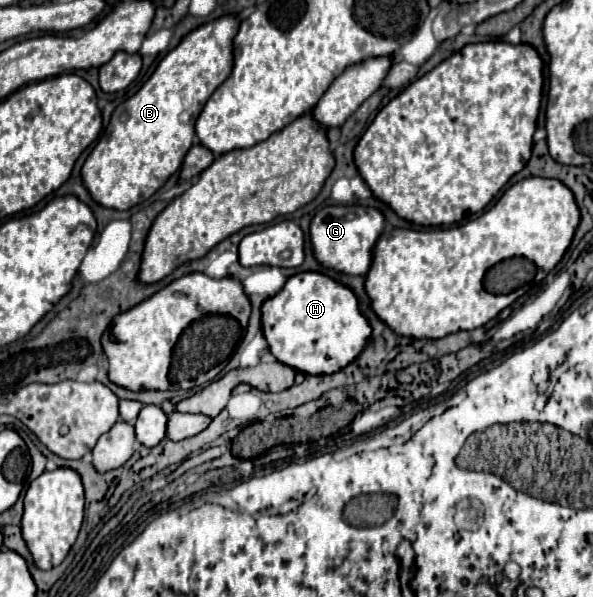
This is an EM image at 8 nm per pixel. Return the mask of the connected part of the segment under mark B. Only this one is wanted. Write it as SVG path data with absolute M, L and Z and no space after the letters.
M223 16L189 32L155 68L141 90L119 104L97 146L87 156L81 178L91 198L103 208L129 210L153 196L175 174L195 136L195 120L209 96L233 68L233 38L239 22Z

